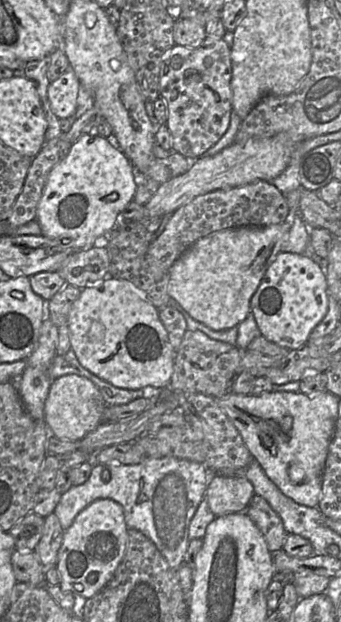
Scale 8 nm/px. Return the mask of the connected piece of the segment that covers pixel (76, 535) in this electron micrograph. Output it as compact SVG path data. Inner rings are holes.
M110 498L97 499L87 505L65 530L58 551L56 566L60 573L61 590L85 599L95 596L108 584L120 565L127 548L127 536L128 526L122 505ZM91 573L98 575L94 583L88 581ZM76 583L82 584L84 589L76 590Z

